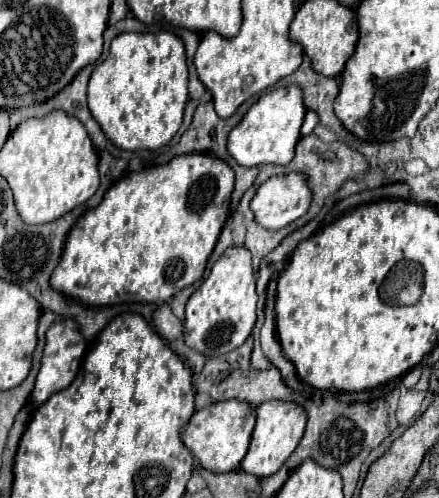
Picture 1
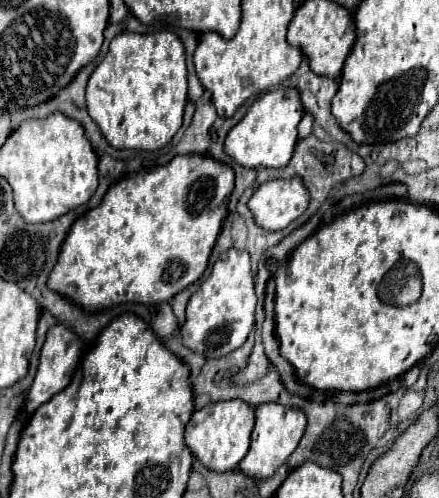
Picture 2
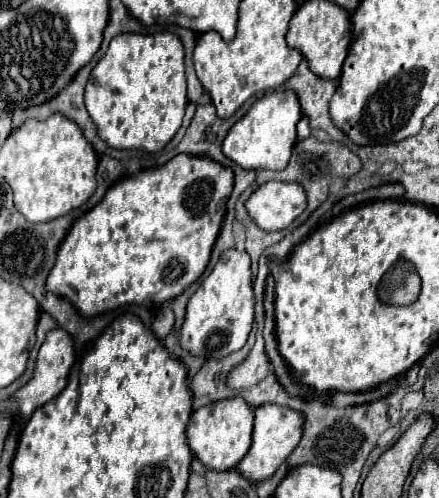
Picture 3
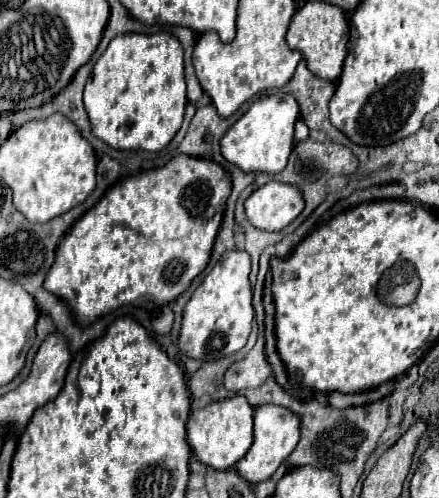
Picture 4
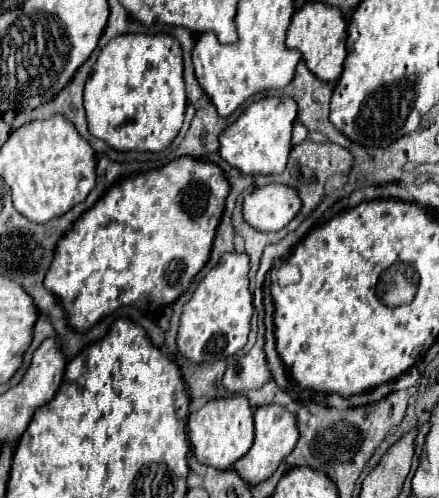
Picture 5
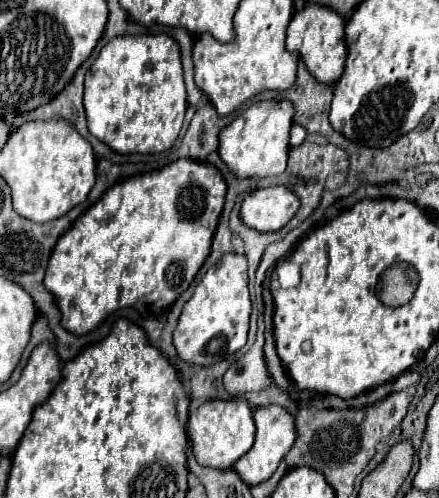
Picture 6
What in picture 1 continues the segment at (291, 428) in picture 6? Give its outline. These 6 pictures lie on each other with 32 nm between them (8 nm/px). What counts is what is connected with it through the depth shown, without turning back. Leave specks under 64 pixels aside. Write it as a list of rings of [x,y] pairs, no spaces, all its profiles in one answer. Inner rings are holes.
[[[272,400],[272,402],[260,404],[256,410],[256,428],[254,428],[254,434],[250,440],[250,448],[248,448],[248,454],[244,456],[240,468],[258,478],[272,476],[274,472],[280,470],[280,466],[288,460],[288,456],[300,444],[304,426],[306,426],[306,412],[296,402]]]

